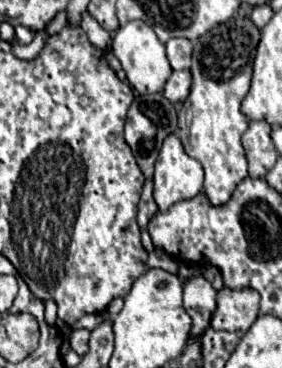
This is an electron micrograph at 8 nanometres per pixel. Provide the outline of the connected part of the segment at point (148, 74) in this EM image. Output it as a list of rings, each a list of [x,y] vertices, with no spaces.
[[[137,20],[127,22],[125,26],[121,26],[115,32],[111,50],[117,56],[117,60],[121,62],[121,68],[125,70],[127,80],[133,86],[133,90],[137,90],[139,94],[163,92],[165,82],[169,80],[173,70],[171,70],[167,56],[165,56],[165,44],[159,42],[159,38],[151,30],[151,26],[145,26],[145,22],[137,22]]]

